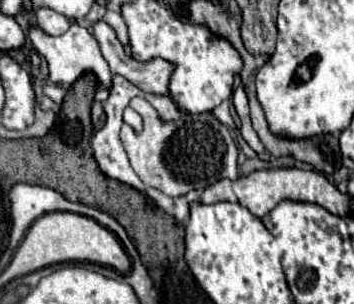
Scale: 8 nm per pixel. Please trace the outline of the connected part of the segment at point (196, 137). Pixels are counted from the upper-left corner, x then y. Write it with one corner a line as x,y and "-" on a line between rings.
151,106
151,126
137,134
131,126
121,128
121,142
137,176
167,196
207,188
221,178
237,178
237,146
229,130
211,114
189,114
183,120
161,124

